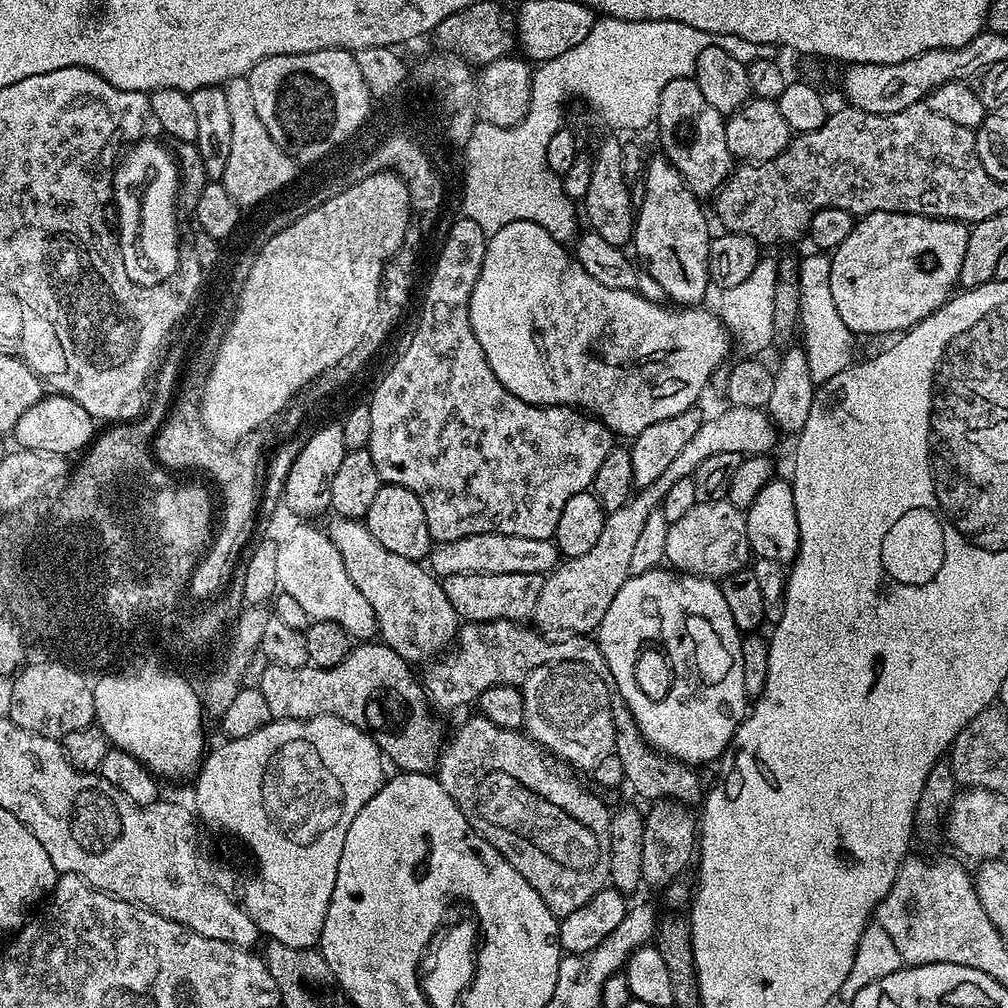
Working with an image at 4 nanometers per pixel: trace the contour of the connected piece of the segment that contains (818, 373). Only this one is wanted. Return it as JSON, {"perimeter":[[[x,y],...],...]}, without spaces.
{"perimeter":[[[812,254],[804,260],[800,268],[800,328],[804,331],[802,347],[808,358],[810,378],[818,386],[826,383],[834,374],[842,374],[854,363],[852,356],[853,332],[848,329],[846,322],[838,318],[838,310],[834,306],[834,298],[830,298],[831,259],[824,254]]]}

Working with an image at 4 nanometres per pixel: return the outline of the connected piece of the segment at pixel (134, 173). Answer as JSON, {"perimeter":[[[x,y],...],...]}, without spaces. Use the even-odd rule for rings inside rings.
{"perimeter":[[[155,139],[139,141],[127,149],[126,155],[119,161],[114,177],[114,212],[120,215],[120,228],[118,236],[122,241],[120,253],[124,256],[126,274],[135,284],[142,286],[154,286],[170,274],[176,272],[176,267],[180,261],[180,232],[176,229],[178,213],[176,211],[176,164],[172,161],[172,156],[163,143]]]}

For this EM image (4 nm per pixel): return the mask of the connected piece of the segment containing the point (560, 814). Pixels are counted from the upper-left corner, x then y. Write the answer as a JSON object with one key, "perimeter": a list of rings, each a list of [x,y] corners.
{"perimeter":[[[473,714],[453,736],[451,733],[447,737],[444,747],[440,749],[440,763],[436,765],[434,775],[440,781],[442,790],[446,790],[446,794],[450,794],[450,798],[454,798],[454,802],[462,810],[462,814],[470,822],[473,830],[483,840],[490,842],[490,846],[494,846],[494,850],[498,850],[498,854],[502,854],[506,858],[506,862],[510,862],[510,866],[514,866],[514,870],[518,870],[518,874],[522,874],[522,878],[526,878],[526,882],[530,882],[530,886],[534,886],[534,890],[538,890],[542,902],[546,902],[546,906],[557,918],[563,918],[574,914],[574,910],[578,910],[578,906],[586,906],[586,902],[590,902],[590,898],[594,898],[594,894],[598,894],[598,890],[602,890],[609,883],[610,852],[602,850],[602,846],[600,846],[600,834],[606,838],[606,818],[610,815],[610,810],[596,810],[594,814],[598,814],[598,816],[594,818],[592,828],[590,828],[588,824],[584,824],[582,820],[578,820],[574,814],[570,814],[564,806],[556,804],[552,798],[542,796],[540,792],[536,792],[534,788],[530,788],[528,784],[522,782],[522,780],[528,780],[528,778],[542,778],[542,770],[546,768],[547,760],[545,749],[541,748],[531,736],[525,734],[523,731],[494,726],[494,722],[490,722],[485,716]]]}

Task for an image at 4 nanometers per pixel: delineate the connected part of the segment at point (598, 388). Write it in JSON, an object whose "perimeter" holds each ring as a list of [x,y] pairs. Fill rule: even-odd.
{"perimeter":[[[510,222],[510,226],[502,226],[502,230],[487,237],[482,270],[474,282],[474,290],[468,296],[470,326],[474,330],[474,338],[478,338],[478,346],[482,346],[486,362],[490,362],[490,370],[494,370],[494,378],[498,378],[498,382],[502,382],[502,386],[506,386],[510,394],[531,404],[579,406],[585,413],[594,413],[595,419],[603,422],[617,437],[631,438],[654,422],[680,416],[693,407],[697,403],[696,399],[703,394],[708,379],[715,374],[716,367],[727,358],[728,344],[730,345],[728,329],[724,327],[715,311],[707,312],[704,306],[663,308],[662,305],[655,304],[638,293],[639,291],[631,288],[614,290],[610,286],[602,286],[602,282],[594,282],[594,278],[590,278],[590,274],[582,270],[575,255],[565,245],[559,244],[542,226],[534,222]]]}

